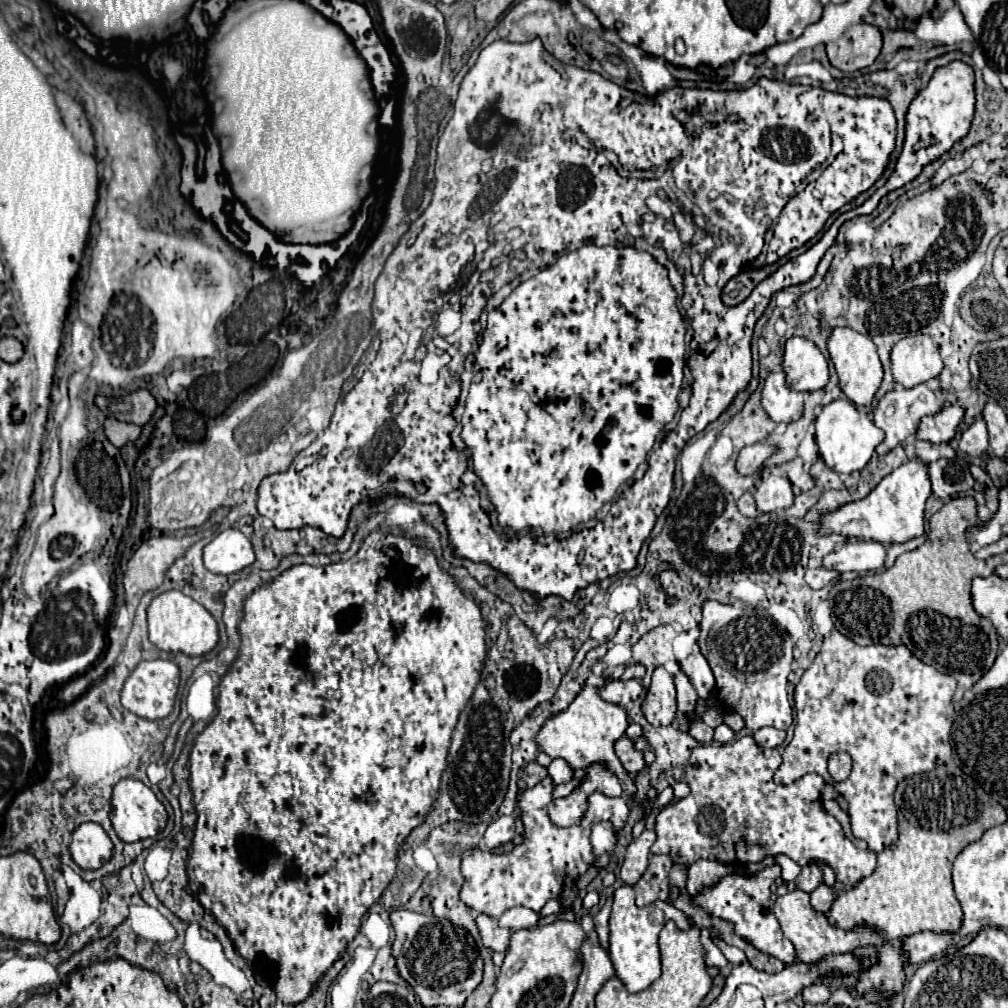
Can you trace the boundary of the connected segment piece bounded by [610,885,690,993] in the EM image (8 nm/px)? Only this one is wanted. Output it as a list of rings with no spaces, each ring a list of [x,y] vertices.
[[[622,885],[614,891],[614,905],[610,915],[610,957],[614,963],[616,977],[624,983],[630,993],[638,993],[646,989],[652,981],[660,977],[660,951],[658,951],[658,933],[666,921],[674,921],[678,929],[690,929],[688,917],[678,911],[674,905],[664,901],[656,901],[646,907],[636,907],[634,889],[630,885]]]

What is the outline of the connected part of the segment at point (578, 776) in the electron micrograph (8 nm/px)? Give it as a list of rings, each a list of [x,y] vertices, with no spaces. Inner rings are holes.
[[[582,770],[574,772],[575,776],[573,779],[563,785],[557,785],[554,787],[552,797],[553,799],[568,796],[580,783],[582,782]]]

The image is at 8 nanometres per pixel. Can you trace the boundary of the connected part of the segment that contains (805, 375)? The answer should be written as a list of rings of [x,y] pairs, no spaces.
[[[790,337],[786,341],[782,367],[788,387],[794,391],[816,391],[822,389],[830,379],[828,359],[806,337]]]

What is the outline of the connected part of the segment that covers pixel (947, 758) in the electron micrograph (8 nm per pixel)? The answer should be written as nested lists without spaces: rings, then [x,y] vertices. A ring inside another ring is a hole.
[[[832,629],[830,637],[824,637],[818,655],[804,671],[800,683],[794,689],[798,721],[792,741],[782,751],[782,765],[774,773],[774,781],[790,785],[806,773],[822,775],[824,781],[834,785],[838,793],[848,801],[848,815],[854,837],[864,839],[872,851],[880,853],[884,847],[898,839],[896,807],[892,799],[898,781],[912,773],[924,773],[952,763],[952,745],[948,733],[954,723],[954,689],[956,679],[952,675],[924,665],[918,657],[912,655],[906,645],[862,647],[844,637],[840,631]],[[836,751],[846,751],[852,757],[852,773],[840,783],[833,783],[827,771],[830,753]]]

